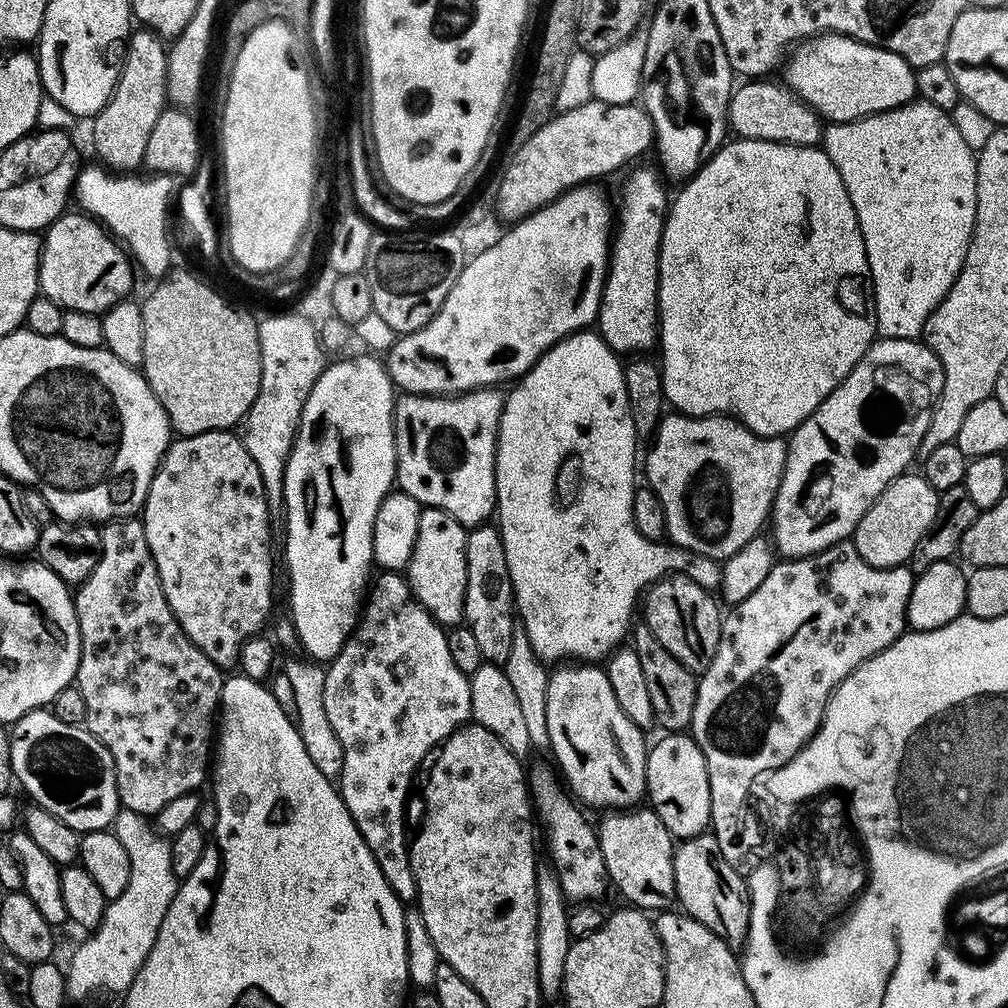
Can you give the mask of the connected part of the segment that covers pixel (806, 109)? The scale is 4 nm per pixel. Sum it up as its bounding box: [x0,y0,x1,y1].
[728,78,822,146]

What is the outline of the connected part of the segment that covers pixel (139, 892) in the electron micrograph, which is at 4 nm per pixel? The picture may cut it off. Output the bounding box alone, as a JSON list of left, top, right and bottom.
[66,807,178,1000]

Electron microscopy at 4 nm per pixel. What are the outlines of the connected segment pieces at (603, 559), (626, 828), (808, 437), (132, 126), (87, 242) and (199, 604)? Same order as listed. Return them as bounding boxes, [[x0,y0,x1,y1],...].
[[496,330,721,662],[598,806,678,914],[770,337,944,559],[90,30,168,173],[40,211,134,314],[142,431,276,670]]

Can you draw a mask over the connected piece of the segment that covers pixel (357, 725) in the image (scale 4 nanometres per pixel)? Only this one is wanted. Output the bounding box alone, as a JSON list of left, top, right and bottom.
[325,571,472,902]

